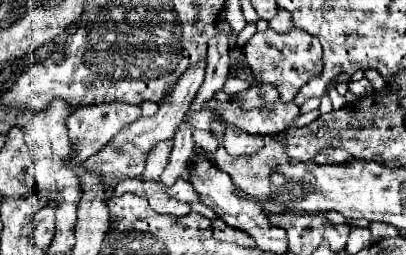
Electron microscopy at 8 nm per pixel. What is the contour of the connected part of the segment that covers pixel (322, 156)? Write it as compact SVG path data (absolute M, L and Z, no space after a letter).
M332 147L318 151L316 157L314 157L314 161L320 163L320 165L324 165L324 163L344 163L344 159L352 159L352 155L344 149L332 149Z

